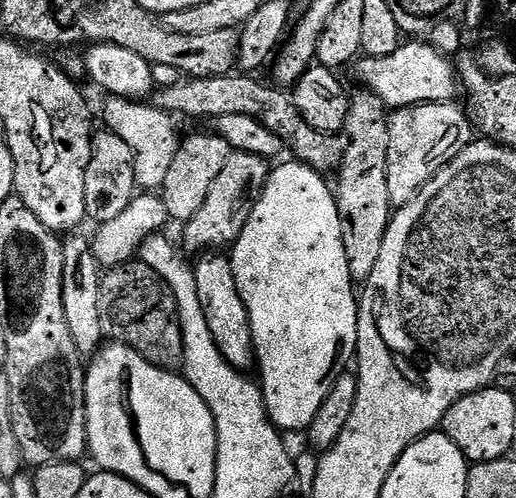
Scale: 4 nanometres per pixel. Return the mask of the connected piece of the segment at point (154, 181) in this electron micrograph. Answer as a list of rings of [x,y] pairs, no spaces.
[[[108,96],[107,102],[103,105],[103,121],[106,132],[119,136],[127,146],[133,151],[133,163],[135,164],[135,183],[143,191],[162,190],[165,183],[165,174],[169,172],[169,166],[173,164],[173,159],[177,156],[181,133],[175,130],[176,118],[169,113],[163,113],[154,107],[148,107],[146,104],[136,103],[134,100],[126,97]]]

